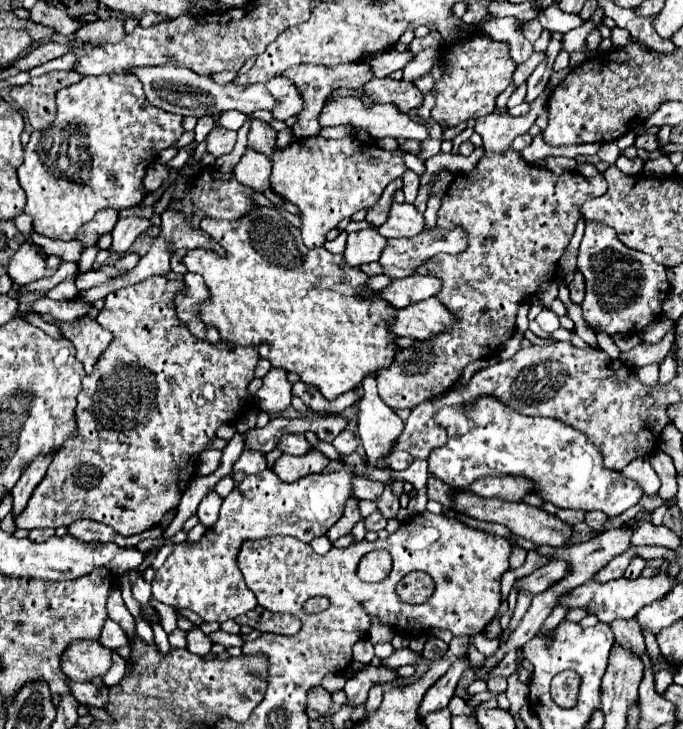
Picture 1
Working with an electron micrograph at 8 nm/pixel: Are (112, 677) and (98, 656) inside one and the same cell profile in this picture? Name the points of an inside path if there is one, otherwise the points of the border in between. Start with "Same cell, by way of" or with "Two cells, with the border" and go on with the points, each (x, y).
Two cells, with the border (102, 677), (111, 668), (112, 650)

